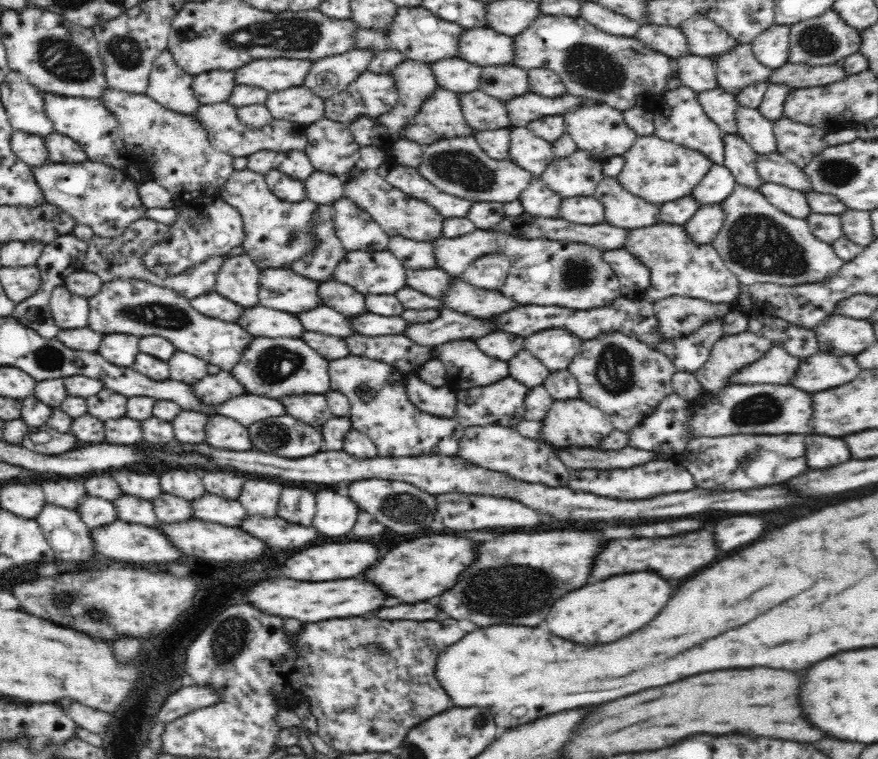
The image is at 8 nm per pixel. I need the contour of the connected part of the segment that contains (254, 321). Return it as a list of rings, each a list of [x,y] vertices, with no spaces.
[[[264,306],[248,308],[242,313],[242,318],[238,318],[236,322],[252,336],[300,338],[304,334],[304,328],[294,314]]]

